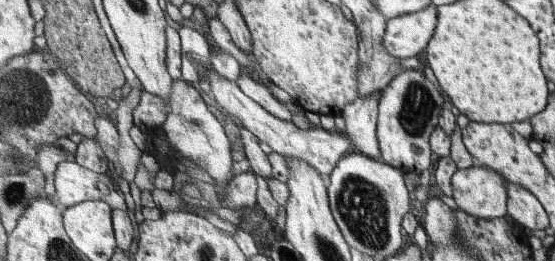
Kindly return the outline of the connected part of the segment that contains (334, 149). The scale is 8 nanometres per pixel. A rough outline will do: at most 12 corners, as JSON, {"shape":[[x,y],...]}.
{"shape":[[196,65],[211,99],[283,156],[326,178],[355,147],[321,127],[272,115],[215,69]]}

